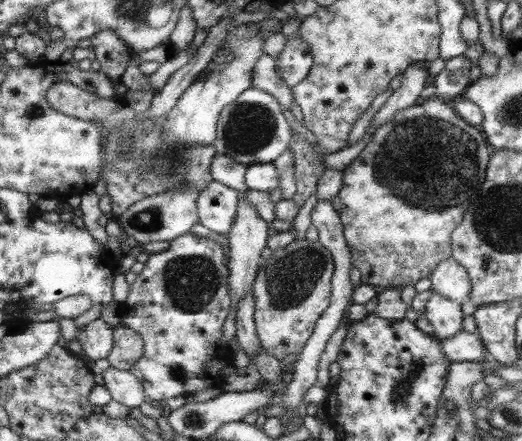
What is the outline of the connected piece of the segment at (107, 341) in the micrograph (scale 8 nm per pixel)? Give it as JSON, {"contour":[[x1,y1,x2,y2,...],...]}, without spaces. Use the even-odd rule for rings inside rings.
{"contour":[[96,319,85,325,76,335,76,340,81,345,81,355,94,361,108,360,115,347,114,330,115,328,105,323,103,319]]}

